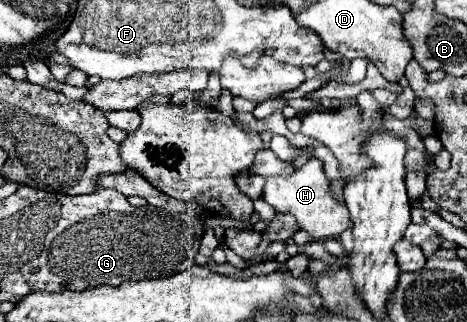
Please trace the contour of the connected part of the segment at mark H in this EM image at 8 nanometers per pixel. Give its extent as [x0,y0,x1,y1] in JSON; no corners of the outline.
[262,158,352,240]

